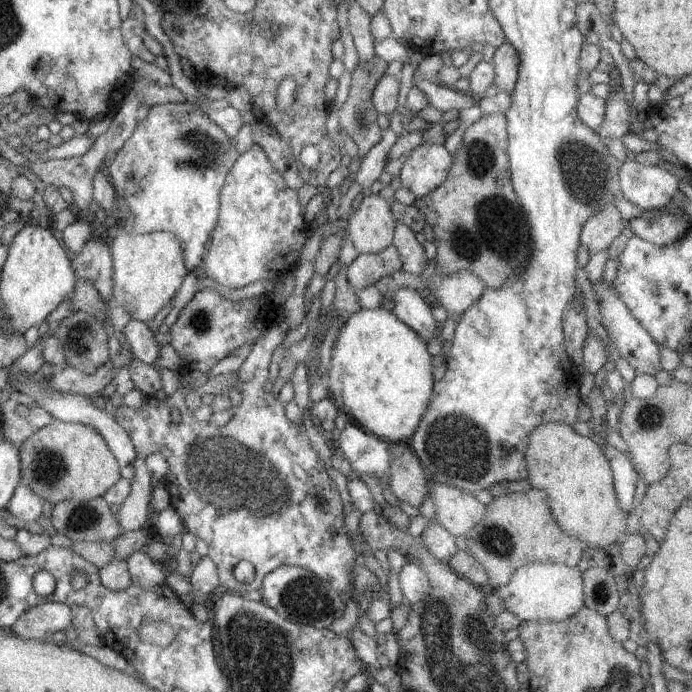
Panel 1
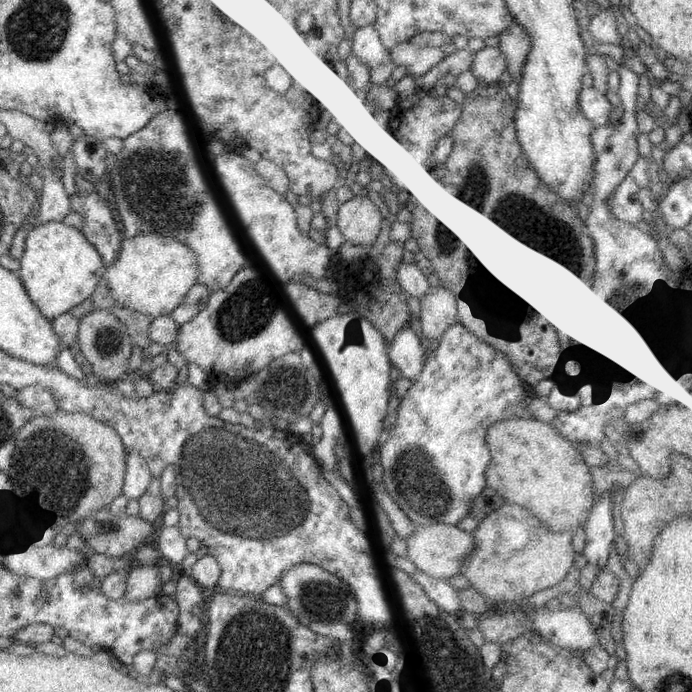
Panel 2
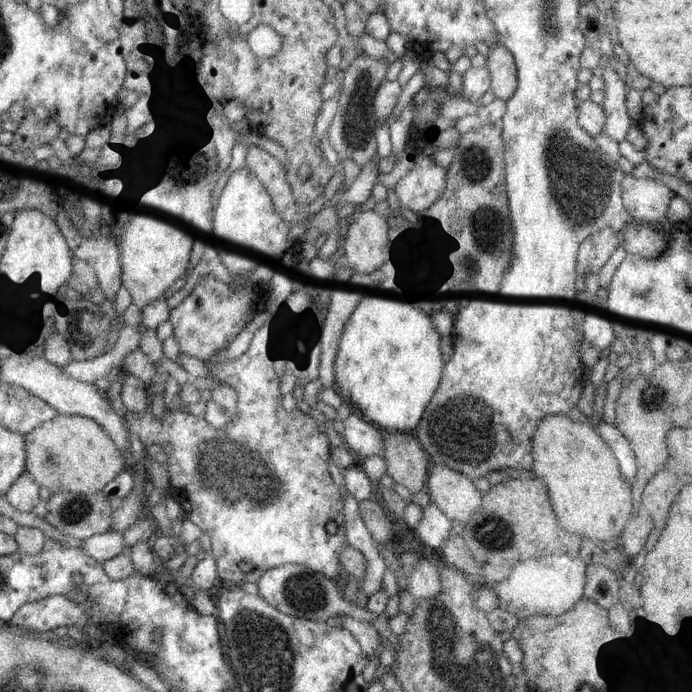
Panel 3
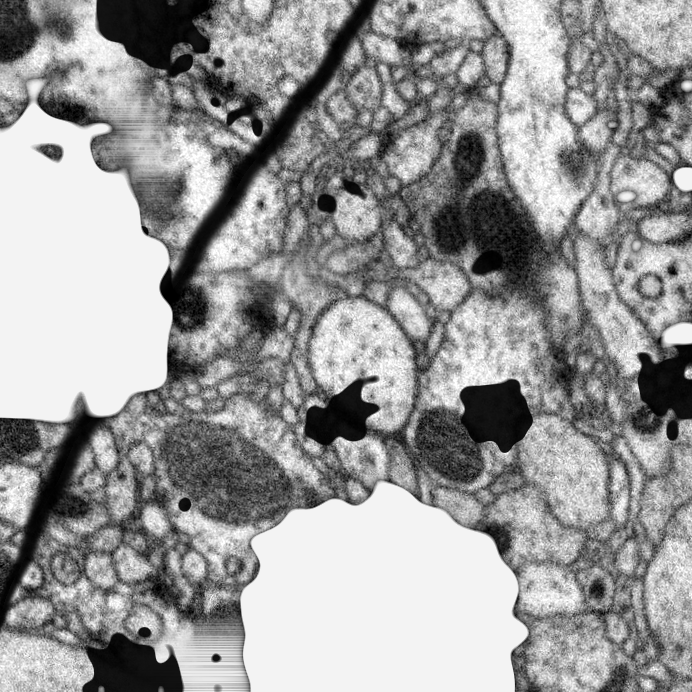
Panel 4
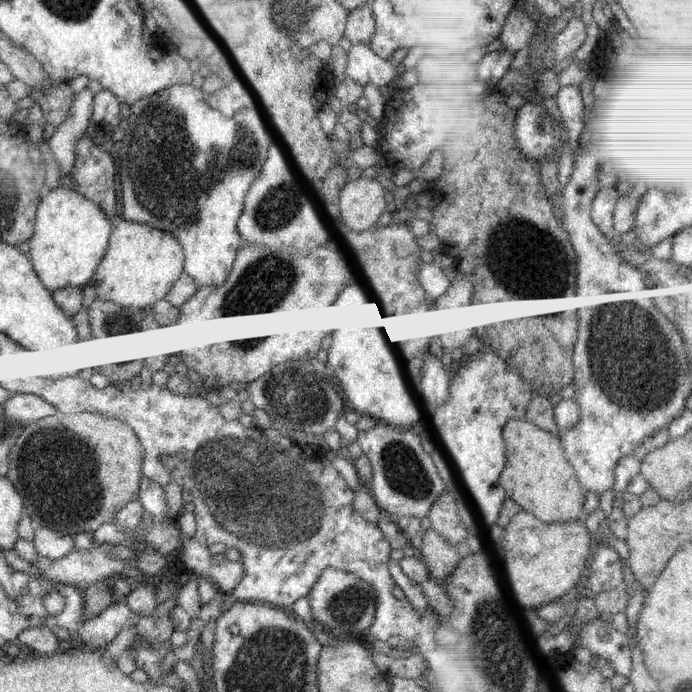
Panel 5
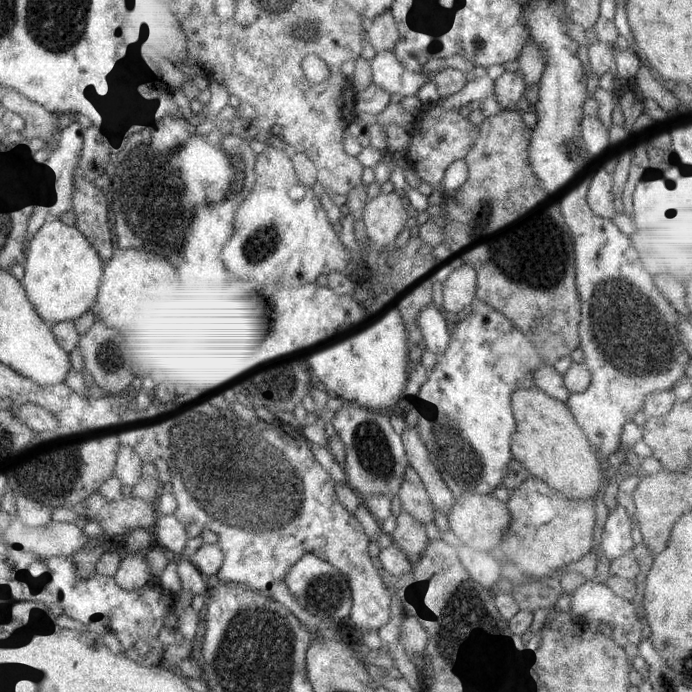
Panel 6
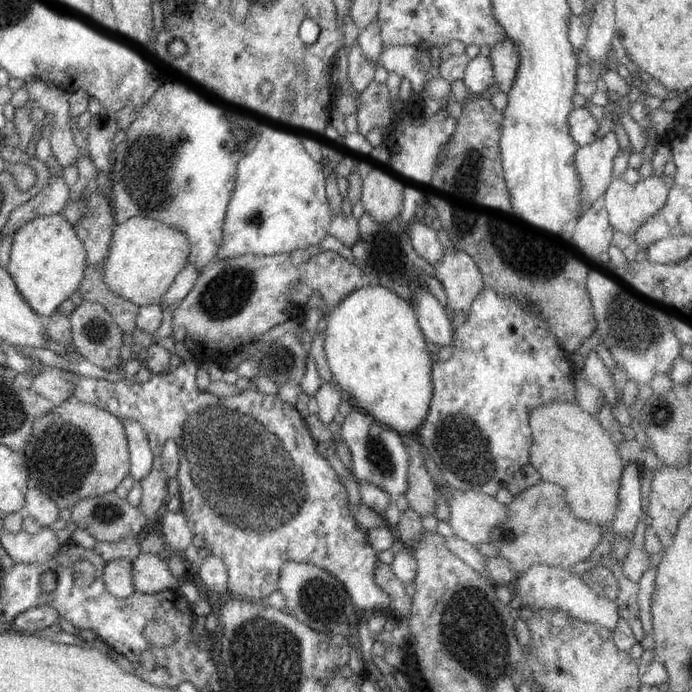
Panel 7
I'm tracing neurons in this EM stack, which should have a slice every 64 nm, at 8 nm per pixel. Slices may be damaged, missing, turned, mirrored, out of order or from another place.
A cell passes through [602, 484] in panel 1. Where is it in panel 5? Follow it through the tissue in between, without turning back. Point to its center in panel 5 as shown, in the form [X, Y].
[536, 477]

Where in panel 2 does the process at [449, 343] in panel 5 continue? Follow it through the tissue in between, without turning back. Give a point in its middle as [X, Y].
[439, 312]

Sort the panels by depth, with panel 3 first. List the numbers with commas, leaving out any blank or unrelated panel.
3, 1, 4, 7, 2, 6, 5

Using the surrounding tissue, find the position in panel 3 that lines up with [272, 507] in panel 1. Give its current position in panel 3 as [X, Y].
[273, 502]

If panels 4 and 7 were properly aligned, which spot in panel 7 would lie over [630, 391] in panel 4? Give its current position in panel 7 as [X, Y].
[643, 380]

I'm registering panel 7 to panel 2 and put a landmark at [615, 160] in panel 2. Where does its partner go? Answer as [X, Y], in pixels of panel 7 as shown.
[591, 186]

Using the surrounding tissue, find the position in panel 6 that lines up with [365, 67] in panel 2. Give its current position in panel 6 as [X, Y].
[383, 86]

